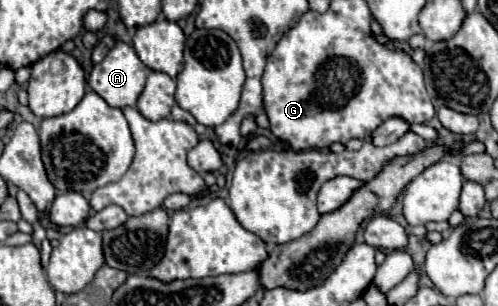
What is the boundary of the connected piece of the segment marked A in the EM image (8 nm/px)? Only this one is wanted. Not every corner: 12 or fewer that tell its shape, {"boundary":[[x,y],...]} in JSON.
{"boundary":[[130,44],[94,64],[88,86],[112,108],[136,106],[148,78]]}

